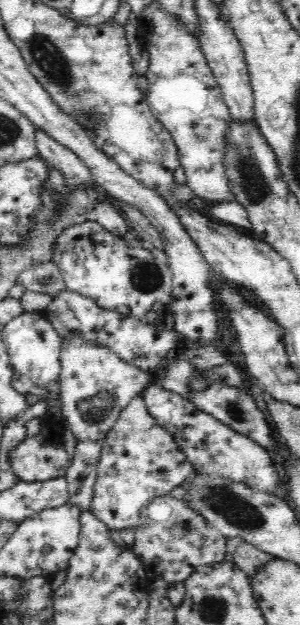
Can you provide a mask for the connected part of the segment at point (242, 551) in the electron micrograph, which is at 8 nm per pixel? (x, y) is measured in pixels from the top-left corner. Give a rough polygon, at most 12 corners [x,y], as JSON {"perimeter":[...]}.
{"perimeter":[[240,537],[227,538],[233,563],[248,573],[257,573],[276,558]]}

